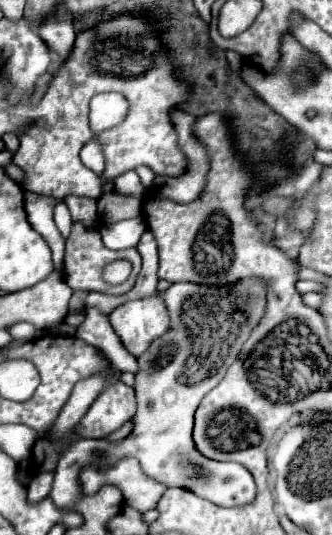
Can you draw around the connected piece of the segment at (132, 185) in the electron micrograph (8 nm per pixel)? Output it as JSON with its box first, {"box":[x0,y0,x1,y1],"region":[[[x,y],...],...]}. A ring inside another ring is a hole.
{"box":[115,170,147,199],"region":[[[129,170],[118,176],[115,180],[115,191],[123,195],[132,195],[143,199],[147,190],[142,186],[135,170]]]}

